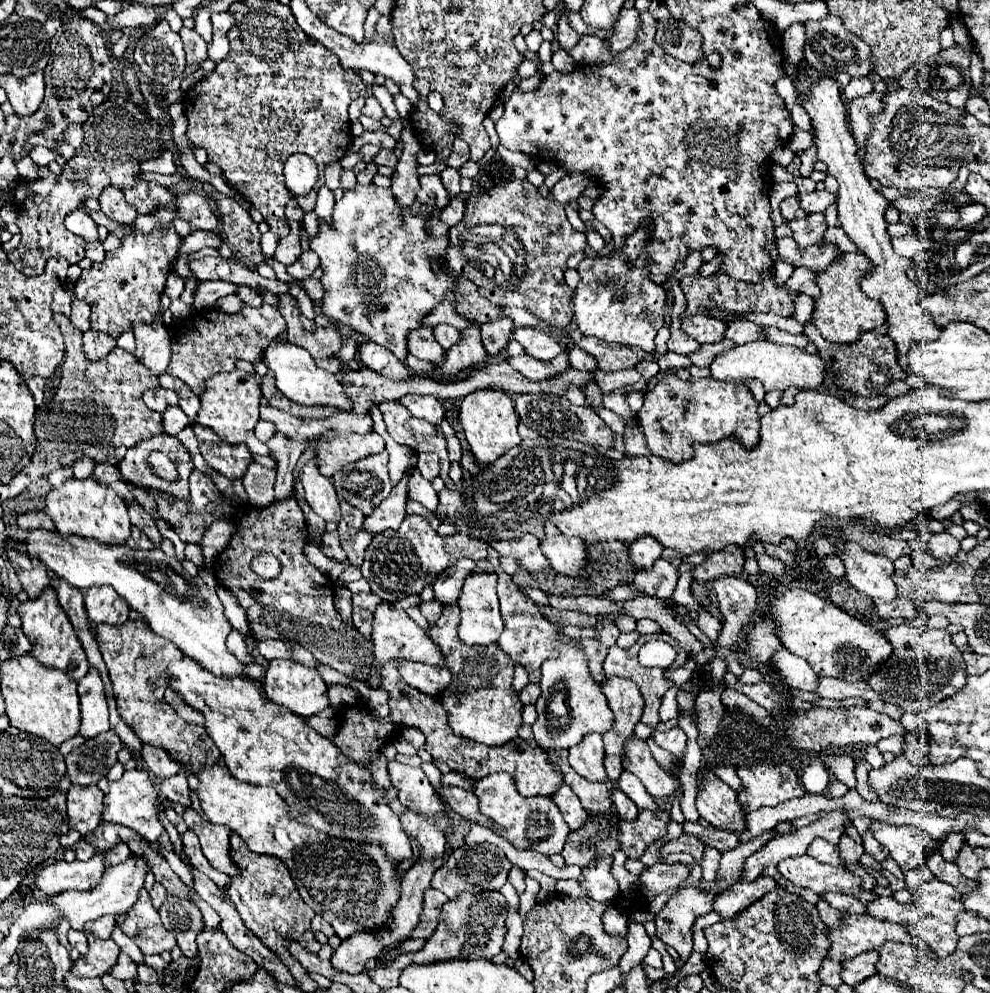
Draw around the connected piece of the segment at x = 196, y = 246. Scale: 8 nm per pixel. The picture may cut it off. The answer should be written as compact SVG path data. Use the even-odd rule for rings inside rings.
M193 231L193 233L189 233L181 241L179 257L189 255L189 253L195 253L195 251L199 251L203 247L219 247L221 243L223 243L223 239L217 233L211 233L211 231Z

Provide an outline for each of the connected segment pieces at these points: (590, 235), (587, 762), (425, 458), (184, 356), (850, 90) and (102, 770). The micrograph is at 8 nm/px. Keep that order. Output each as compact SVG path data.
M587 228L585 230L588 244L594 248L596 251L599 251L604 248L606 241L604 238L594 229Z
M589 735L589 739L585 739L577 747L569 749L571 767L581 777L585 777L587 781L593 781L593 783L607 781L603 759L605 759L605 749L603 749L601 735Z
M421 453L417 461L417 469L425 479L433 481L439 475L439 457L433 453Z
M267 303L261 307L245 305L235 315L217 309L195 311L187 319L175 321L171 327L173 351L167 373L187 383L195 395L201 395L205 391L205 381L215 373L231 371L235 367L235 361L239 359L249 363L261 361L263 359L261 355L267 349L267 345L273 339L277 339L277 335L283 331L285 331L283 315L279 313L279 309Z
M853 77L851 81L849 81L849 85L843 89L843 93L845 93L845 97L851 101L851 99L855 99L855 97L863 97L863 95L867 95L867 93L871 93L873 91L873 81L871 81L871 77Z
M115 731L101 733L89 739L85 745L73 749L65 757L65 775L71 779L73 785L97 785L97 781L103 779L107 771L117 763L117 753L121 747L123 743Z

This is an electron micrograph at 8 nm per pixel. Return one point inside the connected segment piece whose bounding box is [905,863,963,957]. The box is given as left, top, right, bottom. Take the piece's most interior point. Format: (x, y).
(942, 903)

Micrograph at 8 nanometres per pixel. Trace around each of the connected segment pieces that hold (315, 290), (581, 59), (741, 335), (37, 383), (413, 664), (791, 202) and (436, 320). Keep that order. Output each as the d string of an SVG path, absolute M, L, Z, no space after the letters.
M315 277L305 279L305 281L303 281L303 287L305 287L305 291L309 293L309 297L311 297L315 303L323 301L325 291L323 291L323 285L321 285L321 281L319 281L319 279L315 279Z
M585 35L585 37L581 37L581 41L573 49L569 49L567 53L579 65L607 63L611 59L609 47L605 47L605 43L601 41L601 37L597 37L597 35Z
M747 319L729 321L727 323L725 337L731 339L733 343L737 343L737 345L743 345L743 343L749 343L749 341L755 341L755 339L761 339L761 335L757 335L757 325L751 323L751 321L747 321Z
M29 379L29 381L27 381L27 387L29 387L29 391L33 393L35 407L39 409L41 403L43 403L43 387L45 387L45 381L43 381L43 379Z
M401 661L397 671L407 685L427 695L437 695L437 691L443 691L451 679L451 671L447 667L433 667L417 661Z
M798 195L788 197L781 203L781 215L785 217L785 221L793 221L793 219L807 217L807 213L799 207Z
M443 295L443 299L441 299L441 303L439 303L431 313L427 313L425 319L423 319L423 325L429 325L429 327L435 327L435 325L439 325L439 323L453 325L453 327L457 327L459 331L465 329L465 327L469 325L467 319L455 315L455 311L453 311L453 303L451 303L445 295Z

